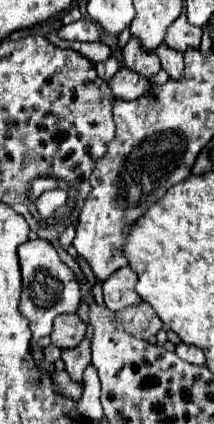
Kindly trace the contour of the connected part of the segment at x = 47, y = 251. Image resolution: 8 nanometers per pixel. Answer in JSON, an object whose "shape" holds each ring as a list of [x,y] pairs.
{"shape":[[[34,239],[34,241],[22,243],[18,247],[18,257],[20,257],[20,269],[22,269],[20,311],[30,321],[30,329],[32,329],[30,351],[32,351],[32,357],[40,368],[51,374],[55,371],[55,367],[45,361],[42,349],[38,347],[38,341],[42,337],[50,335],[52,323],[58,315],[76,313],[76,305],[80,301],[80,287],[76,283],[74,275],[70,273],[70,269],[62,263],[54,245],[44,241],[44,239]]]}

